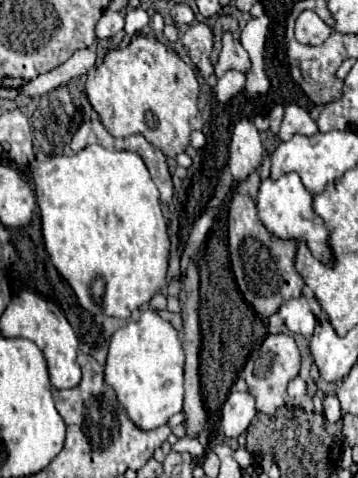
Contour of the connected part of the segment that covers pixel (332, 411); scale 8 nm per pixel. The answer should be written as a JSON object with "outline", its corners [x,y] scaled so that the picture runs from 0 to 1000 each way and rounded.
{"outline":[[[913,824],[902,837],[902,866],[919,883],[941,883],[953,874],[953,849],[936,824]]]}

